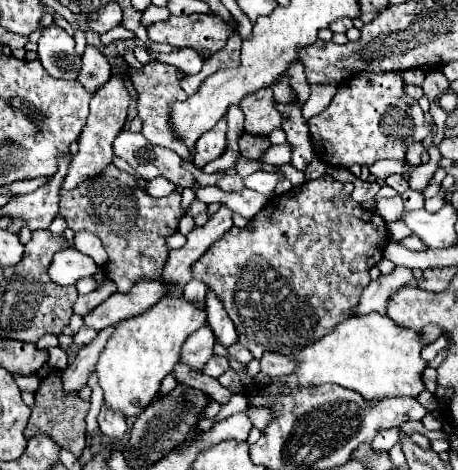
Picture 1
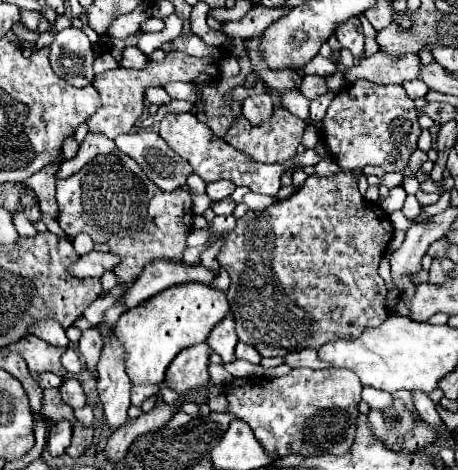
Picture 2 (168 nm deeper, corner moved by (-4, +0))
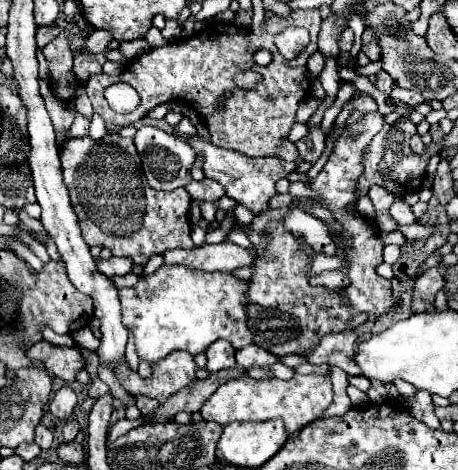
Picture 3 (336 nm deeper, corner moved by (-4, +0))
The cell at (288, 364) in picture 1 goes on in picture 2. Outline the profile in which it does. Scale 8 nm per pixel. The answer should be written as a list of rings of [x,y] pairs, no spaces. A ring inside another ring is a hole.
[[[307,348],[307,350],[301,350],[301,352],[291,352],[285,358],[285,364],[289,364],[291,368],[317,368],[317,370],[329,368],[329,364],[323,362],[319,358],[317,350],[313,350],[313,348]]]

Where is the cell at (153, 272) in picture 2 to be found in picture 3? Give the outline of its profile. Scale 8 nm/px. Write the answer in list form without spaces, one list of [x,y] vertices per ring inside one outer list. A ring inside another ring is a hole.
[[[223,240],[219,244],[205,244],[201,248],[193,250],[167,250],[163,254],[165,266],[183,264],[187,268],[203,270],[203,272],[233,272],[241,266],[253,264],[253,254],[229,240]]]

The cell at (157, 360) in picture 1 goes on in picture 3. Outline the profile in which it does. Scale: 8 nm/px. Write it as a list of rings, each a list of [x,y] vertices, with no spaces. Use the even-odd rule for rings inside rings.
[[[161,266],[157,272],[139,278],[133,288],[119,292],[123,326],[135,336],[139,360],[155,364],[175,350],[205,352],[209,344],[225,338],[235,350],[253,342],[247,330],[245,296],[247,282],[237,280],[231,272],[201,272],[185,266]]]

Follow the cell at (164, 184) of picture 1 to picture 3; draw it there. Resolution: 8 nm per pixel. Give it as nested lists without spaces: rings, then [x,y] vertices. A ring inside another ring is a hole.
[[[93,116],[93,120],[91,120],[91,128],[89,128],[89,138],[93,138],[93,140],[101,140],[103,136],[107,134],[107,126],[105,126],[105,122],[103,122],[103,118],[101,116]]]

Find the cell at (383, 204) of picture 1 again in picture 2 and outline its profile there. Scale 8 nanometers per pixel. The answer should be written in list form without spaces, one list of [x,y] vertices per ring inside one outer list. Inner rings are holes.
[[[407,196],[405,206],[401,208],[401,212],[403,212],[407,218],[415,218],[415,216],[421,212],[421,204],[417,202],[417,198],[415,198],[415,196]]]

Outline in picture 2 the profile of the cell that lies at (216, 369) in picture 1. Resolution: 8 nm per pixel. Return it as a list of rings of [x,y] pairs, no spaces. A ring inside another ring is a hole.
[[[235,360],[231,364],[225,364],[225,368],[235,376],[235,378],[249,378],[249,376],[263,376],[263,366],[251,364],[247,360]]]

